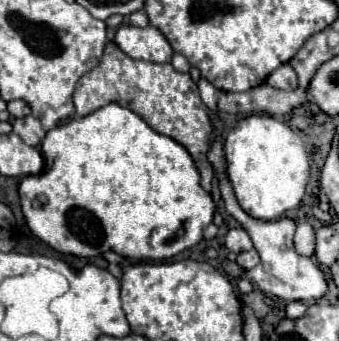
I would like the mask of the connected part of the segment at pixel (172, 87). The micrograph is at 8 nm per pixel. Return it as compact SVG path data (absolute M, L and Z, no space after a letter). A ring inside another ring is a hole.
M108 42L100 64L88 74L84 74L76 84L76 116L92 114L94 110L110 102L118 102L120 106L132 108L152 130L180 142L190 152L196 162L196 168L200 170L202 188L210 190L214 168L208 162L206 154L214 140L214 112L200 100L198 86L192 82L190 74L176 72L172 64L134 60L126 56L114 42Z

